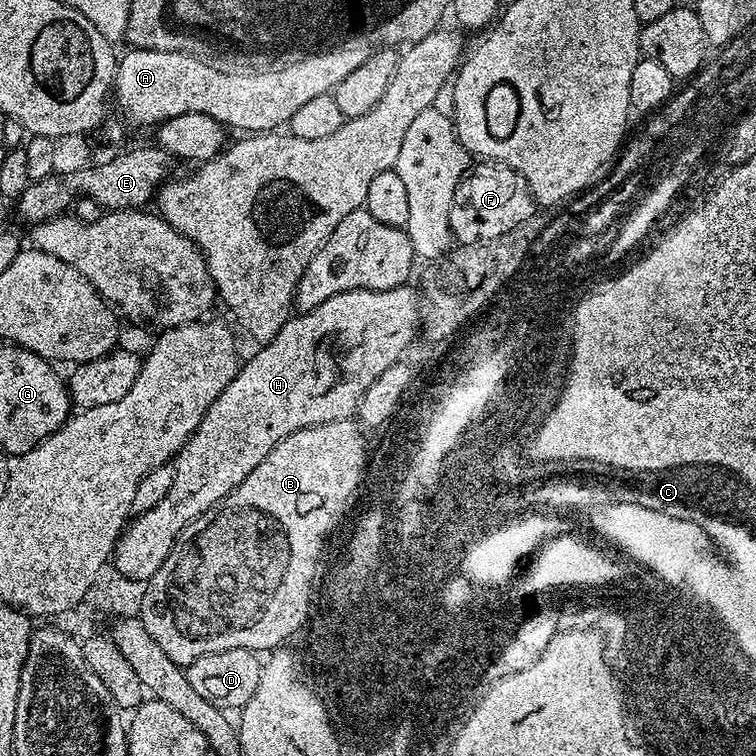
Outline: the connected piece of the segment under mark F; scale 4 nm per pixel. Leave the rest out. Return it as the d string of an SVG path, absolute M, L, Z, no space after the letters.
M473 163L458 182L450 202L449 226L453 241L457 245L483 244L526 222L533 210L532 192L518 170L509 164Z

